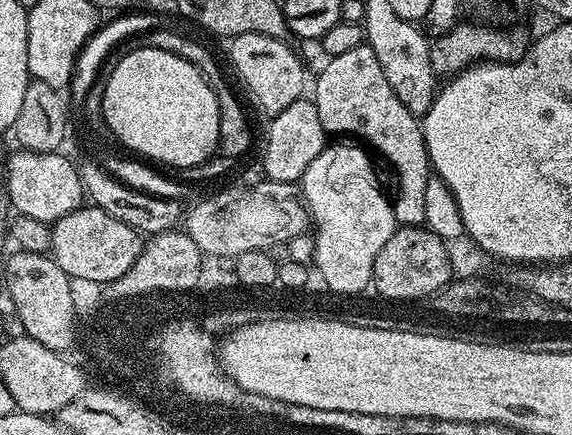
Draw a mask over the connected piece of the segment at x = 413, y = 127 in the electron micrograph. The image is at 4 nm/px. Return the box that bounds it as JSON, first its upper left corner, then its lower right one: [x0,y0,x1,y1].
[313,45,433,227]

